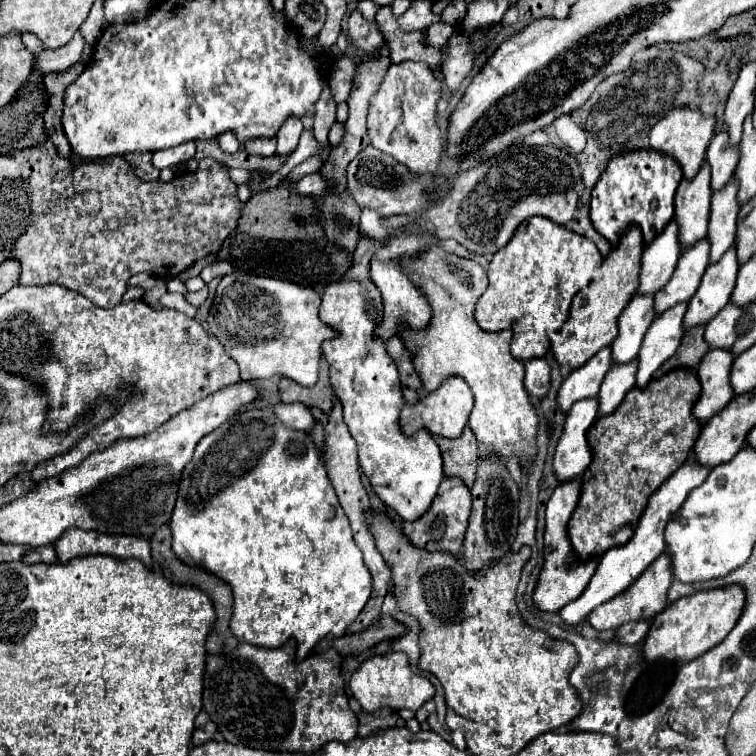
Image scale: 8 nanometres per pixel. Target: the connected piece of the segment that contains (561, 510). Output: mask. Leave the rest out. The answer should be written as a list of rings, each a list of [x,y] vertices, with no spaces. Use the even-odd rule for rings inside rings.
[[[580,480],[574,482],[566,482],[566,484],[558,484],[546,504],[546,528],[544,528],[544,564],[536,582],[536,590],[532,594],[534,606],[540,612],[556,612],[560,608],[564,608],[568,602],[576,600],[584,588],[588,586],[594,570],[596,570],[596,562],[580,562],[578,556],[570,550],[570,542],[566,536],[566,526],[568,520],[576,508],[578,502],[578,494],[580,494]]]

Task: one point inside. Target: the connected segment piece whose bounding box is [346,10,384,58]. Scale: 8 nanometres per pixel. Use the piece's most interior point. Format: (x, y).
(364, 35)

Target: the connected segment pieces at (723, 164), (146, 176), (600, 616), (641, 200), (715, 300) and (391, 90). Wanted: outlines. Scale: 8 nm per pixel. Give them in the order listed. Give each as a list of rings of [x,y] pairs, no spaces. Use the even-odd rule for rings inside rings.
[[[720,132],[710,140],[710,146],[706,150],[706,162],[710,164],[710,170],[712,170],[712,180],[710,180],[712,192],[722,190],[732,180],[732,170],[736,168],[736,162],[738,162],[736,152],[738,152],[738,146],[734,148],[728,146],[726,132]]]
[[[132,152],[124,156],[130,162],[130,168],[140,180],[158,180],[158,170],[152,166],[152,152]]]
[[[662,554],[660,558],[656,558],[656,562],[652,562],[652,566],[648,566],[648,570],[644,570],[640,580],[636,580],[634,586],[626,590],[626,594],[620,594],[612,598],[612,602],[606,602],[604,606],[598,606],[596,610],[592,610],[592,614],[588,616],[588,622],[596,630],[616,630],[624,622],[636,622],[638,618],[654,618],[656,614],[664,612],[664,606],[668,606],[666,598],[668,598],[670,584],[672,584],[670,558]]]
[[[636,150],[632,154],[612,158],[592,190],[590,220],[612,246],[616,246],[622,234],[632,226],[642,230],[644,244],[648,244],[674,218],[674,192],[680,180],[680,166],[672,162],[670,156],[652,150]]]
[[[734,246],[720,258],[720,262],[710,264],[702,276],[698,292],[688,302],[684,316],[684,330],[710,322],[730,300],[738,274],[736,250]]]
[[[426,62],[392,64],[370,102],[368,138],[378,150],[390,154],[414,172],[436,174],[442,156],[442,136],[436,128],[436,100],[440,98],[440,82],[432,76]]]

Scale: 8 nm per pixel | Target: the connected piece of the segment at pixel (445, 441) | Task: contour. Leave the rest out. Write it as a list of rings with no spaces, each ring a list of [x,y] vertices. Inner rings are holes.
[[[470,426],[464,428],[460,438],[444,438],[436,436],[434,438],[440,446],[442,460],[444,460],[444,474],[446,476],[458,476],[466,482],[470,488],[474,482],[474,472],[476,472],[476,460],[478,460],[478,446],[476,446],[476,436],[472,434]]]

